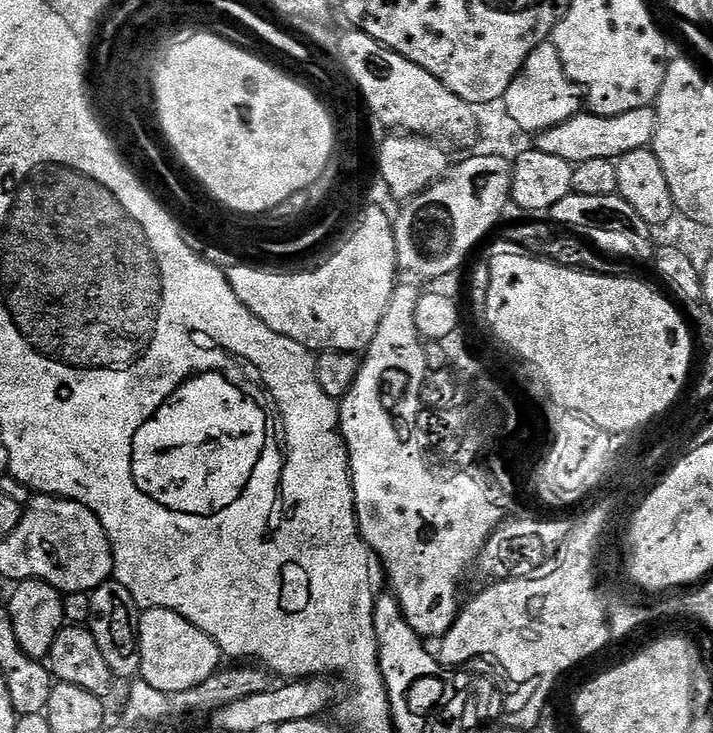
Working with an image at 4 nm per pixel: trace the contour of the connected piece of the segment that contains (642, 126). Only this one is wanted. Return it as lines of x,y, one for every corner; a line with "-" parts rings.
652,106
630,110
617,116
594,116
584,110
580,115
539,133
535,137
534,148
537,152
558,154
558,158
566,158
575,166
582,162
590,162
590,158
616,160
622,154
630,154
630,150
647,148
651,145
655,133
656,109

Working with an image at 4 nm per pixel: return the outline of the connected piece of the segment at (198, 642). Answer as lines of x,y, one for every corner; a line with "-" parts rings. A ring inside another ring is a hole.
165,608
147,609
140,617
139,679
164,692
190,690
206,681
221,667
220,647
186,618

